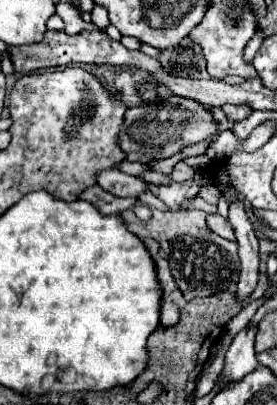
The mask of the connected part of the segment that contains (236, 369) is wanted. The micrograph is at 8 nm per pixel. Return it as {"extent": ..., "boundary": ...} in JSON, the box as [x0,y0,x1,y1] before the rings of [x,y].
{"extent":[220,329,258,389],"boundary":[[[242,329],[230,349],[226,351],[224,359],[224,369],[220,371],[220,389],[226,389],[230,383],[240,381],[246,373],[252,373],[258,367],[256,355],[254,355],[254,335],[256,329]]]}

